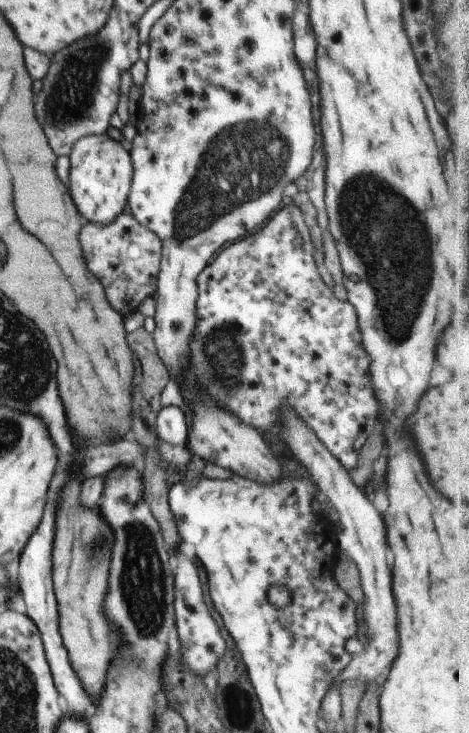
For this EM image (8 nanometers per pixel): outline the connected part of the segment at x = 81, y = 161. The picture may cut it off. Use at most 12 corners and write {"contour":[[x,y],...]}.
{"contour":[[106,133],[70,152],[68,188],[92,224],[126,211],[128,148]]}

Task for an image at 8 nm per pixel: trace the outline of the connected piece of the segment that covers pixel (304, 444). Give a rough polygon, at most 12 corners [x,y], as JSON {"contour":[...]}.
{"contour":[[306,422],[281,440],[336,508],[357,564],[368,642],[344,680],[370,684],[398,652],[386,530],[374,504]]}

